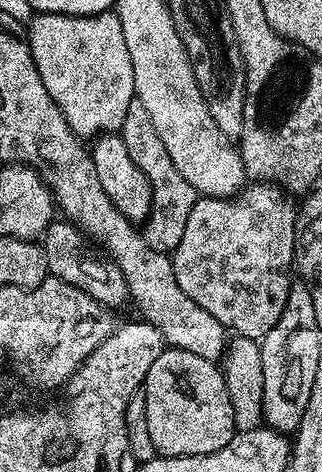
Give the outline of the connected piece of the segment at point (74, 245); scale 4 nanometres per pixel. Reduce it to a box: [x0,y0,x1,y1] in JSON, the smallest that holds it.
[40,220,130,308]

